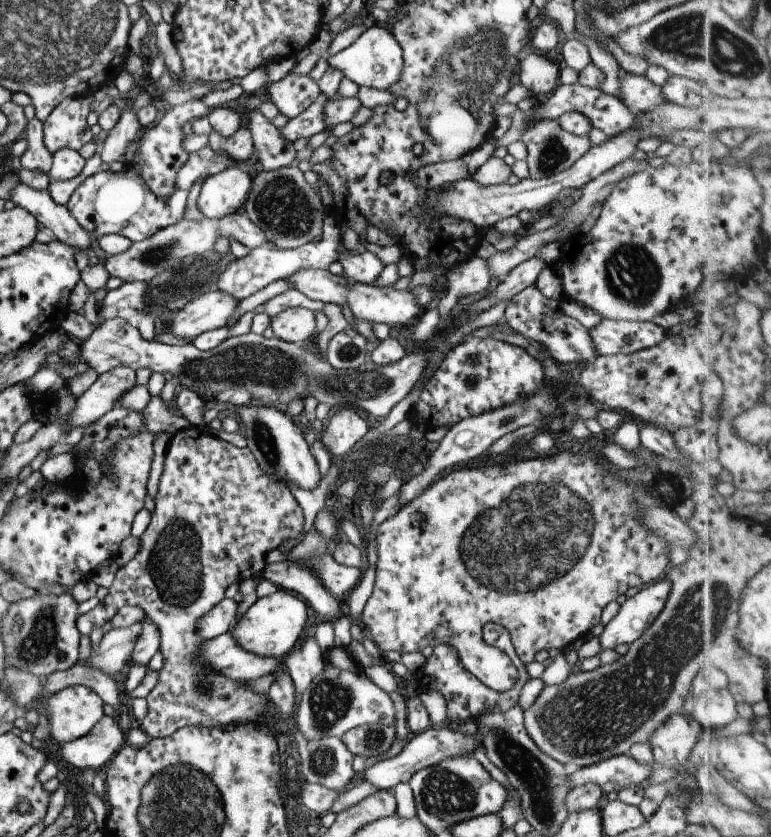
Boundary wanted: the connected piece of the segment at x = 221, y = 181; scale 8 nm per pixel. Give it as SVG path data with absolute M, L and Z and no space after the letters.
M229 166L210 178L203 180L200 196L198 196L198 210L210 220L220 220L243 210L250 189L252 178L247 171Z

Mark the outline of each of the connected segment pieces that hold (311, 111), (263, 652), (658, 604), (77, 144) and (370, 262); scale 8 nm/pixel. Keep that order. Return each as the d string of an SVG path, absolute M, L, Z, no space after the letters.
M322 94L318 96L302 114L288 120L282 128L278 128L280 130L278 134L294 144L296 140L309 139L313 134L324 131L326 129L324 124L324 104L328 100L329 98Z
M280 589L272 596L252 598L242 608L240 617L239 620L236 618L229 628L234 640L250 654L262 658L280 658L299 646L298 638L304 632L308 620L308 608L302 600L292 596L289 591Z
M666 578L646 585L636 595L621 604L618 614L605 625L598 637L602 650L615 650L616 646L632 644L660 616L672 590Z
M93 94L65 98L43 122L43 141L54 154L57 150L70 147L79 151L93 138L86 123L90 108L94 104Z
M340 246L340 256L336 258L343 268L343 274L359 283L372 285L384 268L382 260L364 250L362 254L348 252L344 246Z

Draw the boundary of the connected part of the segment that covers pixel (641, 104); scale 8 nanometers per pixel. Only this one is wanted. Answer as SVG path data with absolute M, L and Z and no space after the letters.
M619 69L618 84L620 84L620 98L635 113L646 114L654 110L658 104L667 102L662 96L661 86L656 86L646 74L637 75Z

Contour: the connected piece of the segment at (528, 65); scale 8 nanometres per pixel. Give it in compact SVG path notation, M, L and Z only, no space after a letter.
M527 53L521 59L520 84L525 85L534 97L549 96L560 86L560 67L550 57Z

